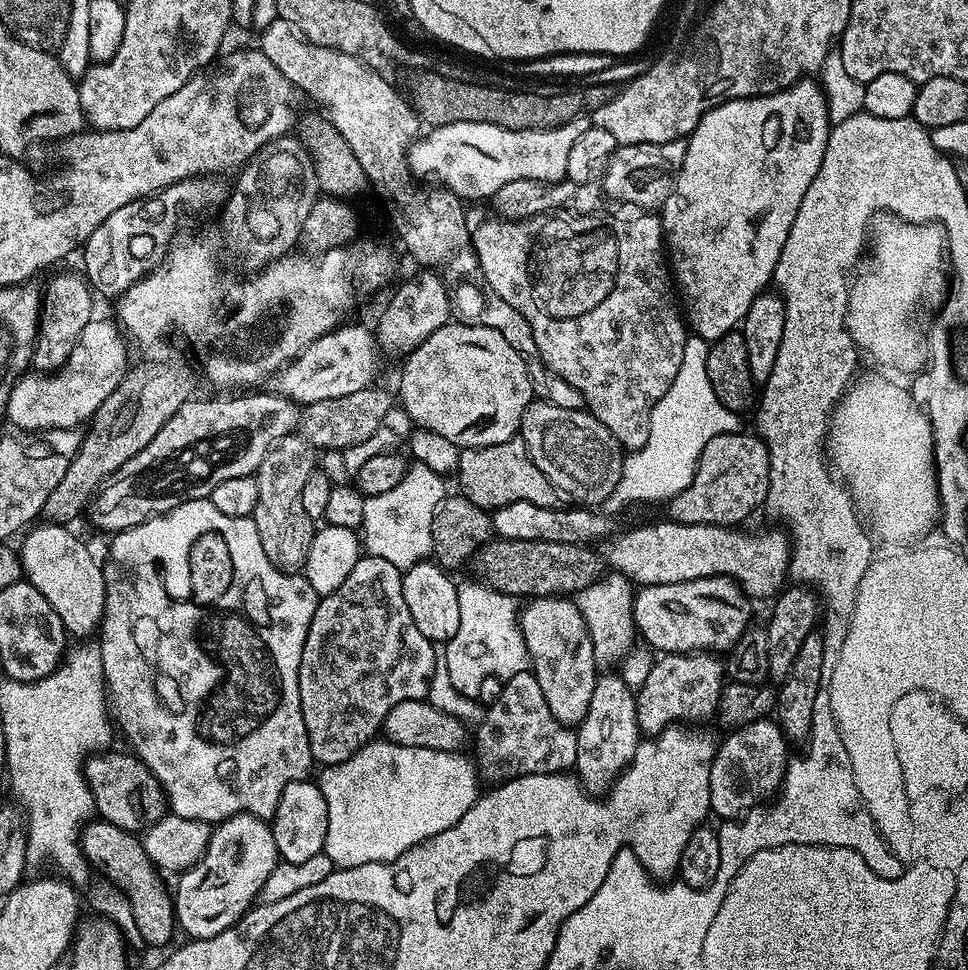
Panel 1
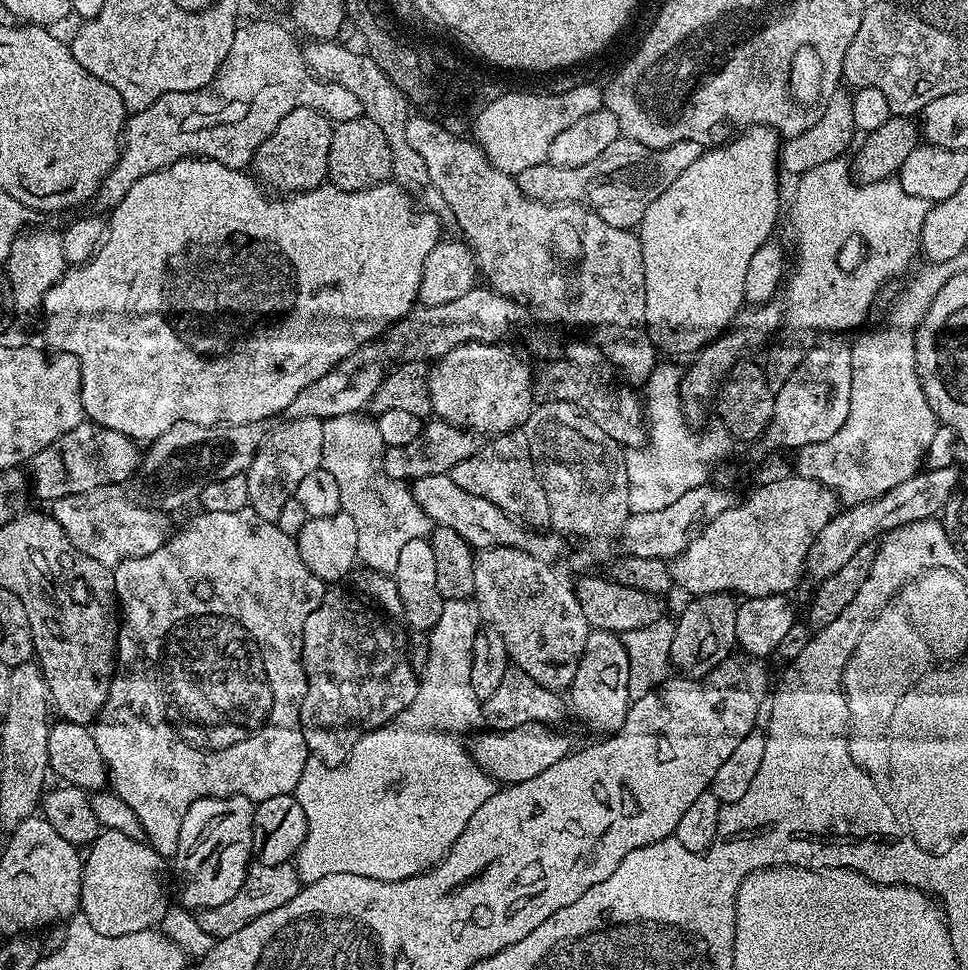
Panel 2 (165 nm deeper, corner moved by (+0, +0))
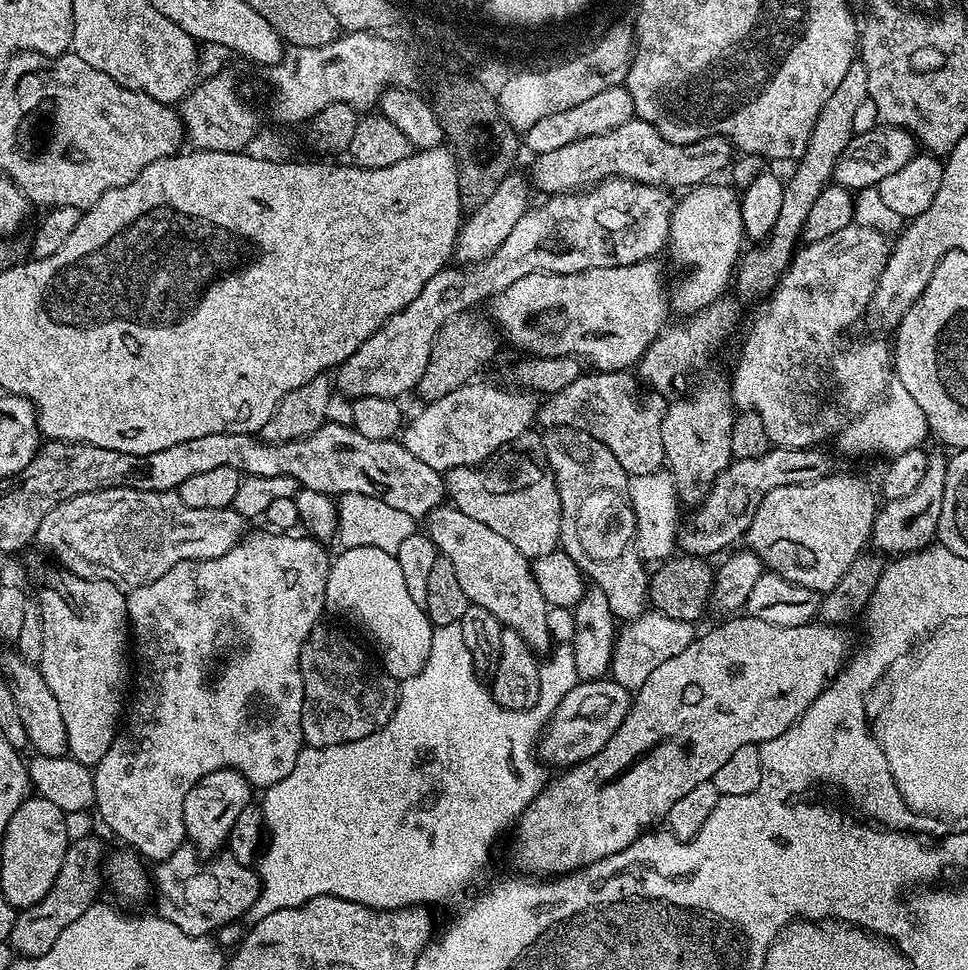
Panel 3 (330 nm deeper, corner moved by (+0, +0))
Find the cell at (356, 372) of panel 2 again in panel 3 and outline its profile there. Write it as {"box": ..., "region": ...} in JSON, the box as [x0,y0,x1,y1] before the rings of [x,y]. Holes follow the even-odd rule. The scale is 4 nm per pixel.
{"box":[335,178,674,400],"region":[[[613,178],[578,192],[561,192],[559,196],[548,196],[541,200],[544,201],[537,208],[536,205],[529,207],[522,218],[518,218],[518,226],[506,234],[502,246],[498,246],[498,250],[494,250],[494,254],[482,263],[471,265],[470,270],[464,266],[445,266],[441,272],[434,274],[434,278],[426,282],[422,294],[418,294],[410,306],[398,310],[398,314],[391,316],[374,335],[362,342],[362,346],[358,346],[358,350],[354,350],[354,354],[350,354],[345,364],[335,369],[335,387],[352,400],[401,398],[411,388],[413,391],[419,385],[422,374],[426,374],[430,350],[440,327],[458,313],[475,309],[479,300],[491,301],[499,292],[506,290],[510,282],[518,282],[518,278],[526,278],[526,274],[539,272],[574,274],[582,270],[594,270],[598,266],[626,266],[639,260],[659,257],[659,252],[665,251],[674,207],[674,196],[669,189]]]}

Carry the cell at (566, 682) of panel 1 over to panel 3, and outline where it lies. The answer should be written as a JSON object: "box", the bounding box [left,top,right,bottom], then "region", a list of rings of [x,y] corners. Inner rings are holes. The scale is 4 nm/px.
{"box":[426,506,553,653],"region":[[[451,506],[434,509],[426,518],[427,524],[427,536],[434,542],[439,555],[450,558],[450,566],[454,566],[454,575],[458,577],[469,604],[485,607],[503,627],[513,628],[518,634],[522,634],[522,638],[532,647],[533,652],[547,653],[553,647],[552,632],[548,629],[550,606],[546,598],[542,598],[542,590],[538,590],[538,582],[532,573],[529,557],[523,556],[511,542],[506,542],[502,534],[490,530],[490,526],[482,526],[482,522],[469,518],[467,514],[462,514],[462,510]]]}

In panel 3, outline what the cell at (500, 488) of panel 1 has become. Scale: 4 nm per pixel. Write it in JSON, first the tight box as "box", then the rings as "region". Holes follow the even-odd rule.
{"box":[443,431,562,556],"region":[[[539,431],[518,434],[518,438],[503,444],[484,463],[451,468],[443,473],[443,477],[451,507],[502,534],[502,538],[511,542],[523,556],[545,556],[560,548],[562,502],[558,498],[552,467],[546,458],[544,437]]]}

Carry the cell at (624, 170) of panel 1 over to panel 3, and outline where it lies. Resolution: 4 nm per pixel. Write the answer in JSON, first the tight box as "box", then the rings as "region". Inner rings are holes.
{"box":[530,119,734,196],"region":[[[632,119],[606,134],[594,134],[590,138],[582,138],[578,142],[570,142],[570,146],[562,146],[558,150],[546,150],[535,157],[532,164],[532,176],[530,184],[536,188],[540,194],[548,196],[559,196],[561,192],[578,192],[585,188],[591,188],[593,184],[601,184],[603,180],[633,180],[639,184],[649,184],[669,190],[691,190],[698,184],[707,184],[720,171],[727,169],[734,160],[734,149],[726,138],[721,136],[711,136],[702,138],[698,142],[689,144],[675,144],[669,140],[664,140],[654,126],[645,120]]]}

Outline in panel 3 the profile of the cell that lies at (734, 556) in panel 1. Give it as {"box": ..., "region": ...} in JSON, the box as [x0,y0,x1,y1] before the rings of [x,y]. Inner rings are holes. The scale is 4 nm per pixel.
{"box":[746,474,878,593],"region":[[[829,474],[814,482],[778,486],[762,498],[746,533],[747,551],[764,563],[769,572],[777,572],[786,582],[806,586],[818,593],[834,590],[838,578],[850,570],[850,562],[865,551],[872,536],[872,527],[878,511],[878,496],[860,476],[835,476]]]}

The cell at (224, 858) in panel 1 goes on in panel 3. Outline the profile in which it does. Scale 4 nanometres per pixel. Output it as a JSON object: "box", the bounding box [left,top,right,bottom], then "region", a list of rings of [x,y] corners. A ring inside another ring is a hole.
{"box":[184,768,254,854],"region":[[[235,768],[214,770],[192,787],[184,799],[184,835],[197,853],[216,854],[227,845],[228,835],[238,814],[242,814],[242,810],[253,803],[252,792],[254,793],[253,785]]]}

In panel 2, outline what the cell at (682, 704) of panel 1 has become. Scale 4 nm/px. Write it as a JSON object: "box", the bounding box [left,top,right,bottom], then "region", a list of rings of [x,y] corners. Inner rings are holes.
{"box":[670,592,737,678],"region":[[[727,592],[697,596],[687,601],[689,604],[680,612],[680,621],[675,621],[673,642],[670,645],[671,667],[679,675],[699,678],[710,674],[723,660],[733,655],[737,647],[734,618],[736,617],[735,595]]]}

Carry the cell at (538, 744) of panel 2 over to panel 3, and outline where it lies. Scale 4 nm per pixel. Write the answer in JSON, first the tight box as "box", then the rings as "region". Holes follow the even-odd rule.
{"box":[538,678,633,770],"region":[[[612,678],[580,680],[558,702],[554,714],[544,725],[540,734],[538,756],[545,765],[553,764],[556,770],[567,770],[573,764],[580,764],[586,758],[594,758],[610,738],[622,726],[632,704],[633,693],[624,689]]]}

